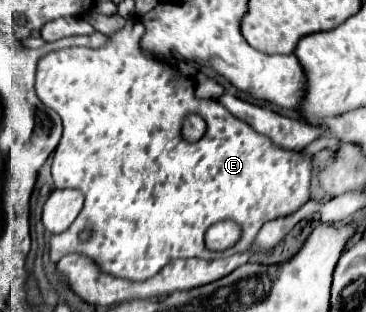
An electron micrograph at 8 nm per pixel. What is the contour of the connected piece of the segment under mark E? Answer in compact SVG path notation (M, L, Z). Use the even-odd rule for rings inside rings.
M127 19L127 25L113 33L109 43L101 49L91 49L91 47L67 47L67 49L59 49L59 51L51 51L49 55L45 55L41 61L39 61L39 67L37 67L37 95L39 99L51 107L53 111L57 111L63 119L63 137L55 149L55 155L53 155L53 165L51 165L51 171L53 171L53 181L55 181L55 187L75 187L79 191L83 191L85 195L85 205L79 213L79 217L71 223L71 227L59 235L53 235L51 241L49 241L49 259L51 263L57 263L63 255L69 255L69 253L77 253L77 255L85 255L89 259L95 261L95 265L99 265L99 269L111 277L117 277L117 279L127 279L127 281L133 281L133 283L139 283L139 281L147 281L151 279L153 275L157 275L167 263L175 261L175 259L189 259L189 257L199 257L199 259L217 259L217 253L213 251L207 251L205 249L205 243L203 243L203 235L205 231L213 225L213 217L227 217L227 219L233 219L237 221L241 227L243 227L243 237L241 241L231 247L229 251L221 253L223 257L227 255L235 255L235 253L245 253L245 251L251 251L253 247L253 241L255 241L255 235L257 231L261 229L263 223L267 221L273 221L273 219L279 219L279 217L287 217L291 213L295 213L299 207L304 205L310 198L310 185L312 180L312 158L311 155L305 155L305 153L295 153L295 151L287 151L287 149L281 149L277 145L271 143L269 137L253 131L245 121L237 119L235 115L231 115L219 101L205 101L205 99L197 99L193 95L193 81L189 77L179 77L169 65L157 61L157 59L147 59L141 55L141 49L139 49L139 39L141 35L145 33L145 27L137 21L137 19ZM187 115L199 115L207 121L207 131L205 135L195 141L195 143L189 143L183 139L181 135L181 127L183 127L183 119ZM83 229L91 229L91 239L89 241L79 241L79 233Z

